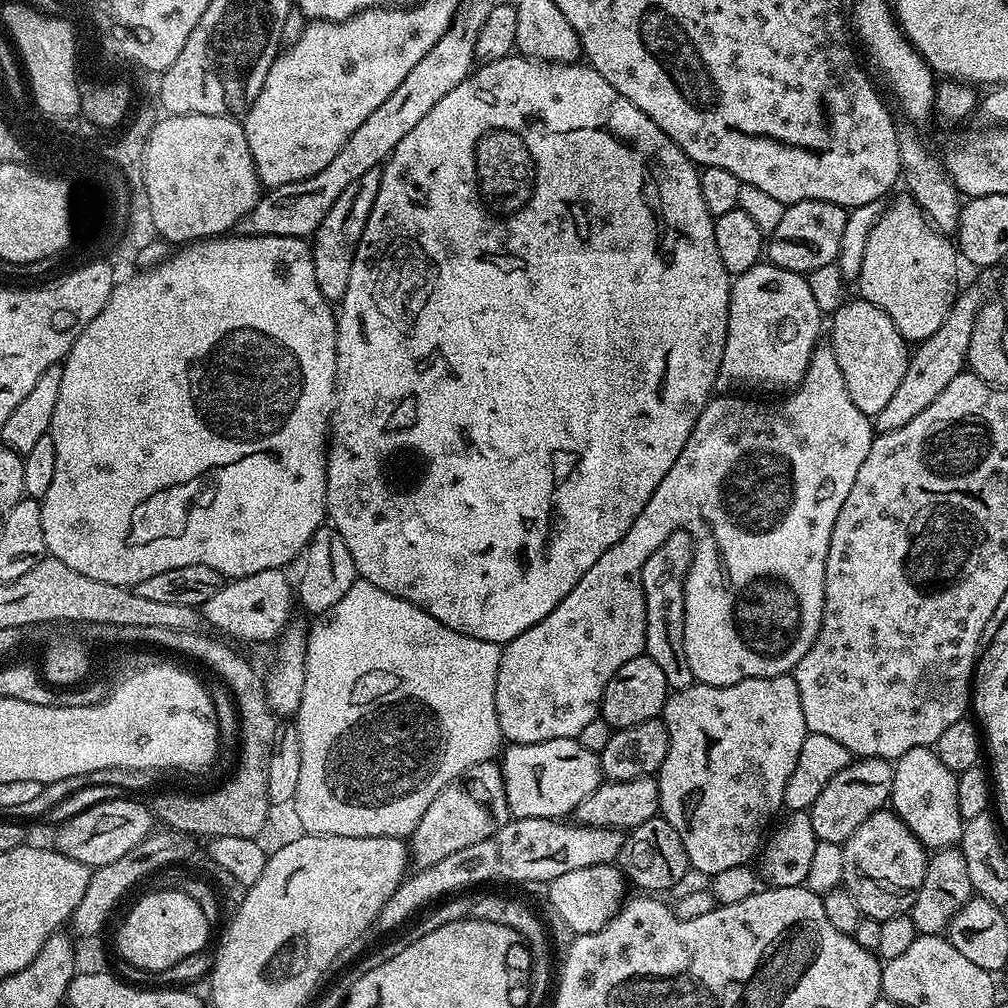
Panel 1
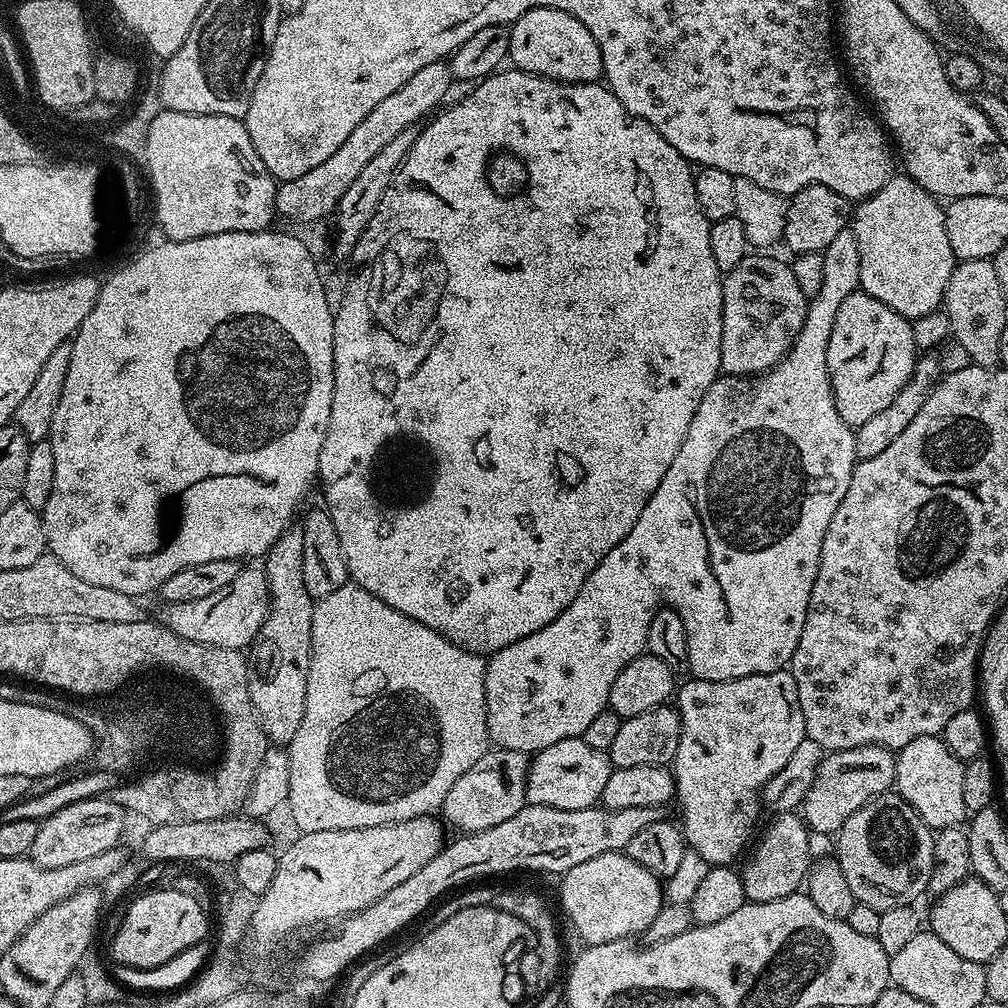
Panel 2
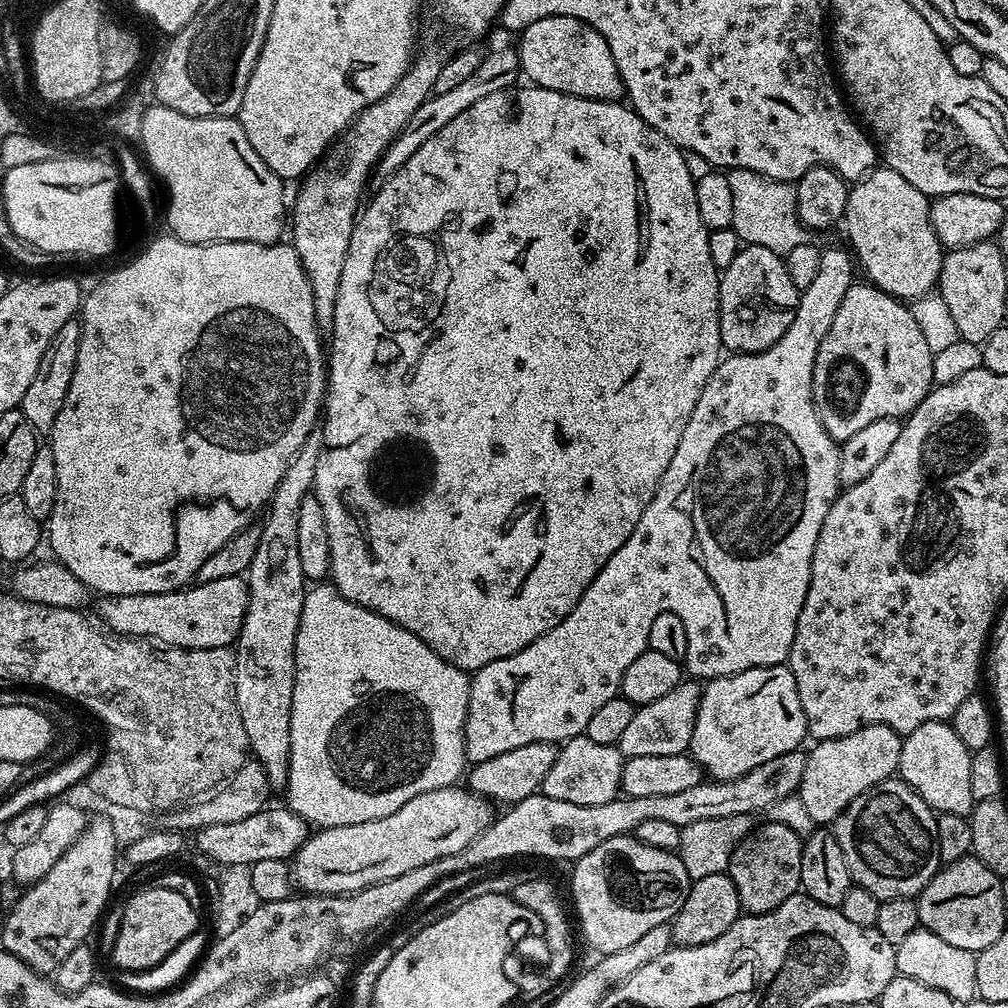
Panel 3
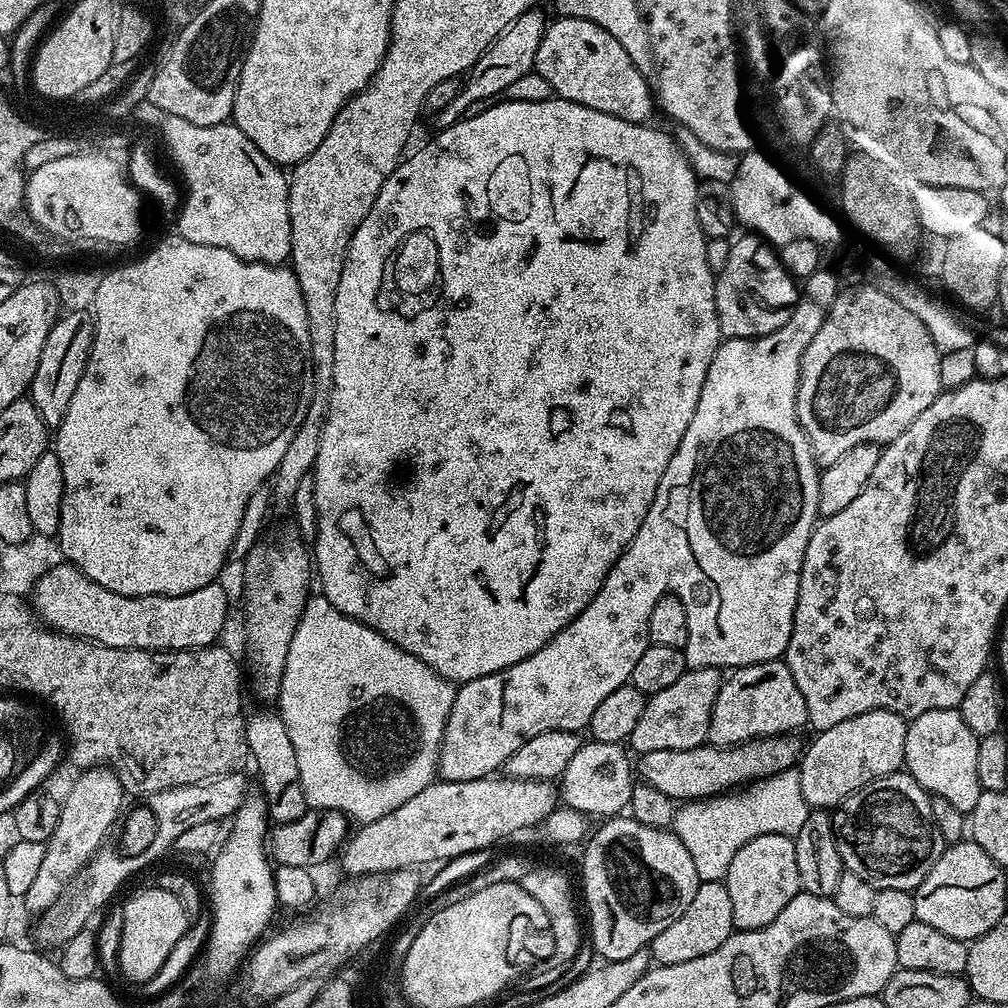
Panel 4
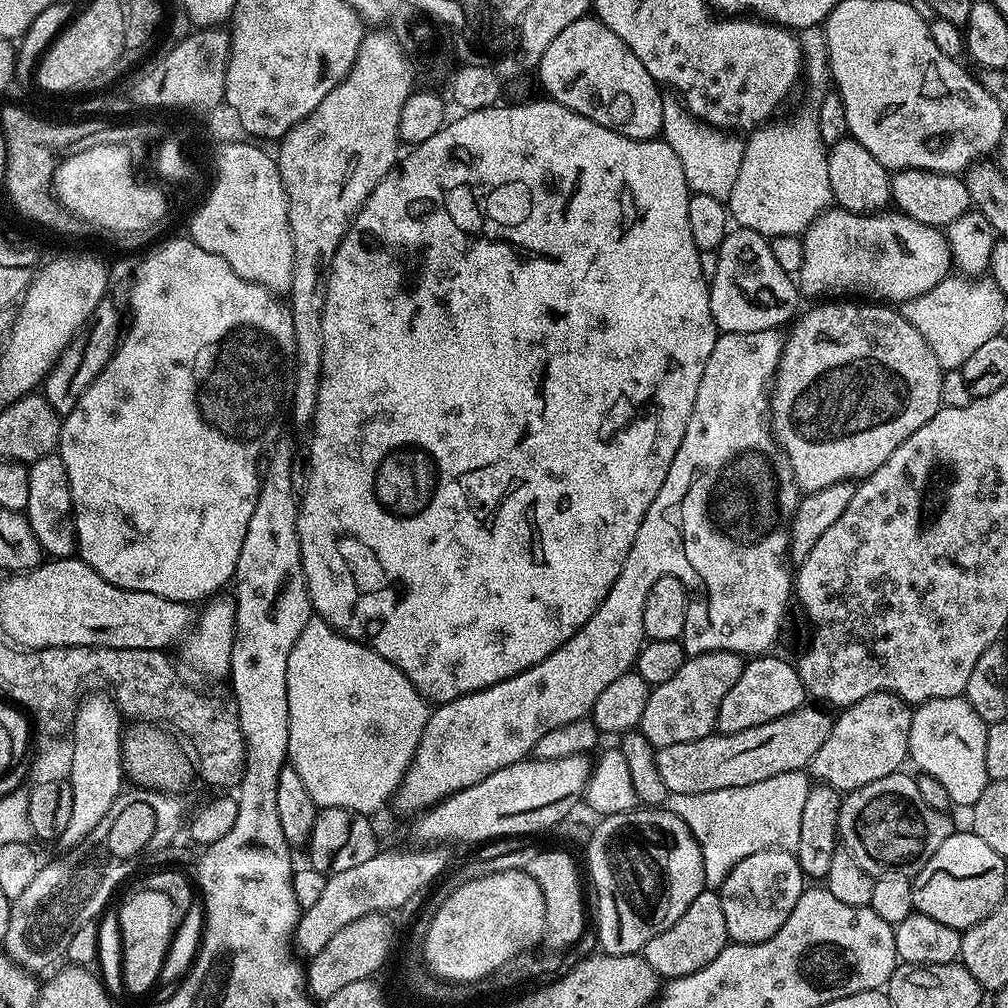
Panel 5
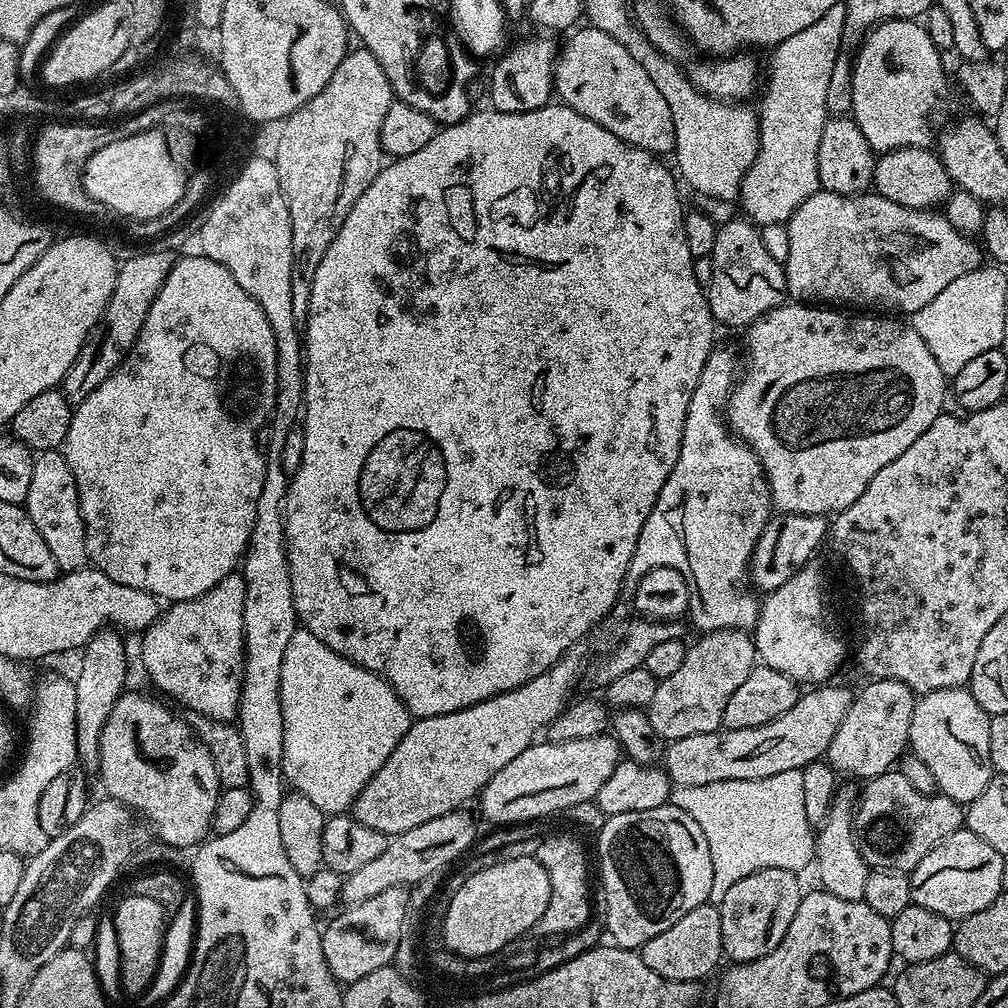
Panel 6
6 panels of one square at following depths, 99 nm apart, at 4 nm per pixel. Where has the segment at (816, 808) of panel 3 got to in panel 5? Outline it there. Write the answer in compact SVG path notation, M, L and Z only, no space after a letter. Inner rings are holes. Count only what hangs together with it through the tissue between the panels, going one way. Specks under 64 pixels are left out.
M871 692L862 702L854 702L849 708L843 709L833 719L832 729L814 754L810 765L810 776L813 781L825 784L841 794L847 794L866 786L870 782L878 782L878 778L886 778L890 774L901 771L909 759L908 743L910 742L910 722L913 709L902 698L889 692Z

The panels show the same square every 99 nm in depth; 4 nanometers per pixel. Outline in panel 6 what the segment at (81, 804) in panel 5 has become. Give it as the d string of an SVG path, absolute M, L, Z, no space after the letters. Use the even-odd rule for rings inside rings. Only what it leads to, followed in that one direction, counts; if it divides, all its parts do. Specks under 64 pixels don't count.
M105 626L93 634L82 649L84 657L80 660L80 673L74 676L76 733L78 734L76 754L79 763L85 769L95 769L99 765L102 726L106 726L106 718L110 718L110 710L114 710L118 698L126 688L124 679L128 676L128 656L124 653L123 638L125 639L117 629L111 626Z

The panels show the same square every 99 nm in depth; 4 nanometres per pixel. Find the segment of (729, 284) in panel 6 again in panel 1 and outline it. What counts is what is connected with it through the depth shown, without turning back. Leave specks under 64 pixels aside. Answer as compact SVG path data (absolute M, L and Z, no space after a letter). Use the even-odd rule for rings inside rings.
M767 262L750 266L750 270L732 280L726 350L722 354L722 366L718 366L715 391L720 394L787 394L799 388L810 366L812 352L821 339L820 320L822 314L818 302L814 302L807 275L782 270L782 266Z

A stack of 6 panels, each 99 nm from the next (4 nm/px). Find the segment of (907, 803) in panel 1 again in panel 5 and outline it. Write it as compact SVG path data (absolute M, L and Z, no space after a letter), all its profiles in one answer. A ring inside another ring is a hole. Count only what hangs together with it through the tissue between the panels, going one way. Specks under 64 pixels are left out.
M963 696L954 698L934 698L919 705L913 711L910 722L910 742L908 743L908 754L911 763L916 763L920 767L919 771L923 775L934 778L950 794L953 805L971 806L982 798L982 790L990 783L986 774L986 730L988 725L970 706L970 702Z

